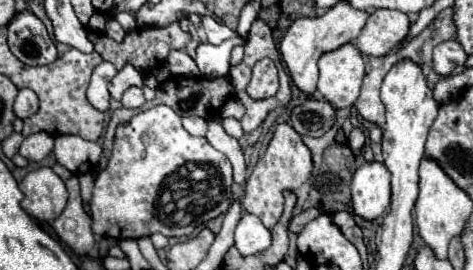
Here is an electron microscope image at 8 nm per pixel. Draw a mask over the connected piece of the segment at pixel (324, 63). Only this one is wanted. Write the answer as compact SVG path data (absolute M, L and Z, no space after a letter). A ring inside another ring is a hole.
M353 44L325 52L319 58L317 90L335 108L351 108L359 98L365 64Z

